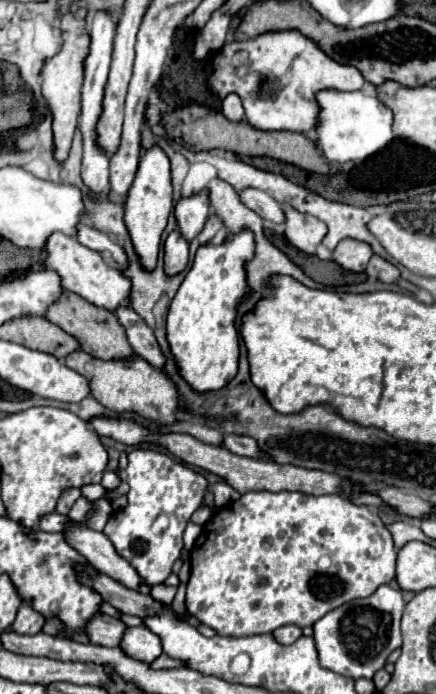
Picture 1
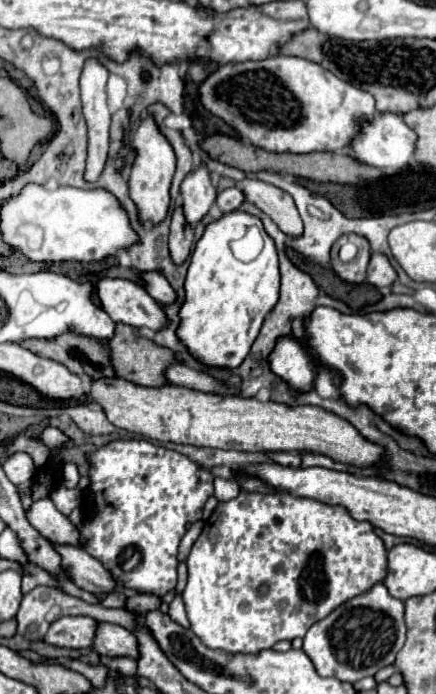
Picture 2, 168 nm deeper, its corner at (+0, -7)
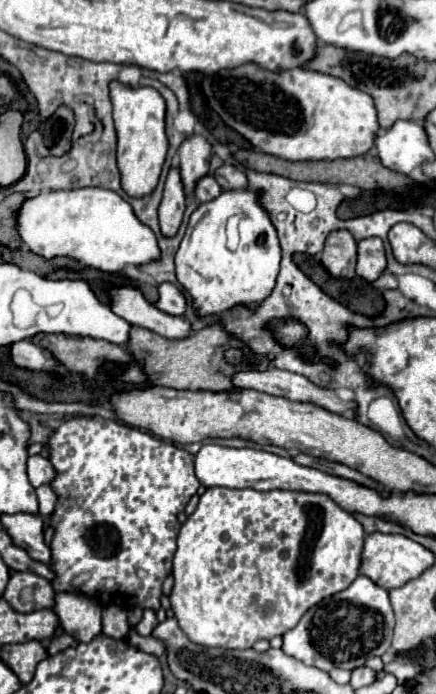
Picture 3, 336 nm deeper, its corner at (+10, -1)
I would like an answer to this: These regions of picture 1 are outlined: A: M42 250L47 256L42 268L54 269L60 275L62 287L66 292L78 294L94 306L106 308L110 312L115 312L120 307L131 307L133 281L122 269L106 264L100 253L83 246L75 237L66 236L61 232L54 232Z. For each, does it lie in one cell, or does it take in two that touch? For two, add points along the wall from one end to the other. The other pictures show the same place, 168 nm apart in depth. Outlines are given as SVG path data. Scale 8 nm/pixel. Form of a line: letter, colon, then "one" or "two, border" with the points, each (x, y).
A: one

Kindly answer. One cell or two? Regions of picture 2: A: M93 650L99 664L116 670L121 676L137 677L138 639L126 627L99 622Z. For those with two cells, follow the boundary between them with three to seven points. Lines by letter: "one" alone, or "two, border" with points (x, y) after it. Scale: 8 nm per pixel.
A: two, border (98, 655), (128, 656), (136, 662)

